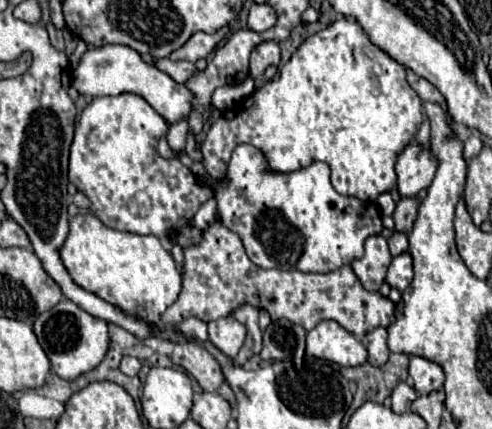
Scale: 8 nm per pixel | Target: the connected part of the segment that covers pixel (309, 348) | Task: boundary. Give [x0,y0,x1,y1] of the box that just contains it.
[305,321,367,367]

